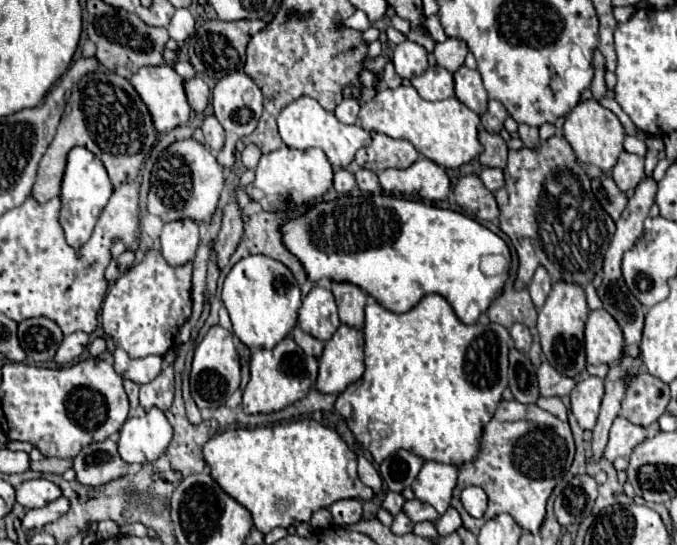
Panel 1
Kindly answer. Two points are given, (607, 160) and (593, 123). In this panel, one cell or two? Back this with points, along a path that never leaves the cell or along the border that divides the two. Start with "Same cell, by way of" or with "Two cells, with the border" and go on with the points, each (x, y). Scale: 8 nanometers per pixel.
Same cell, by way of (607, 158), (610, 147)

